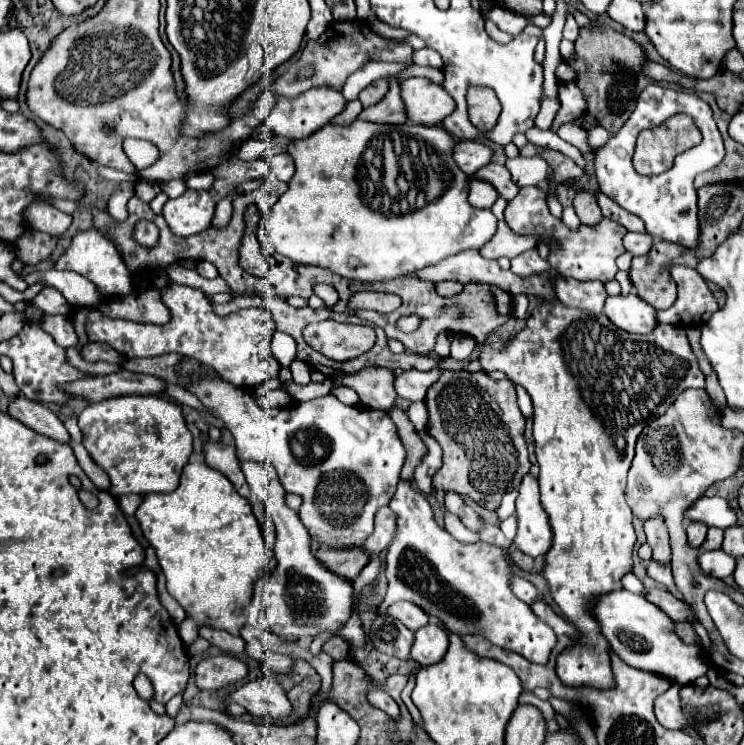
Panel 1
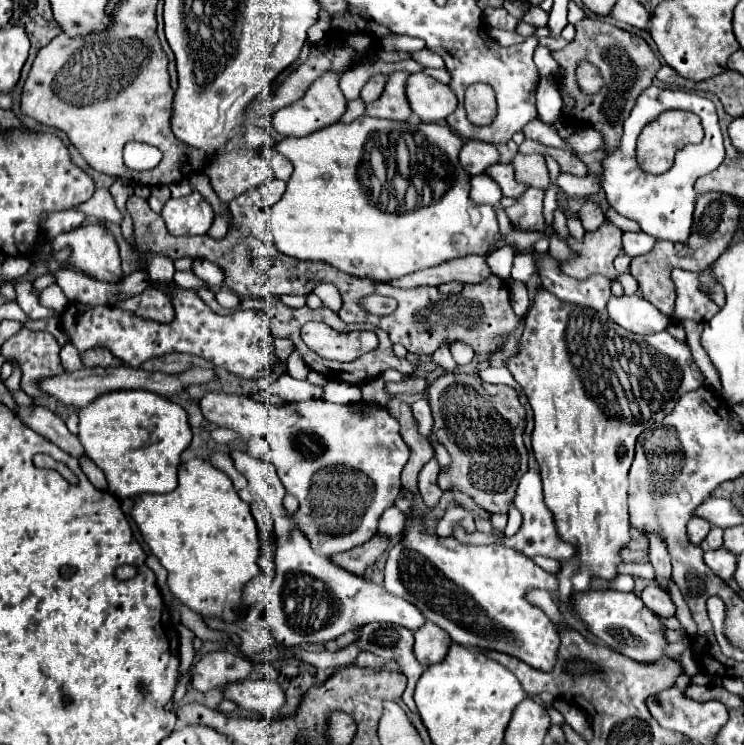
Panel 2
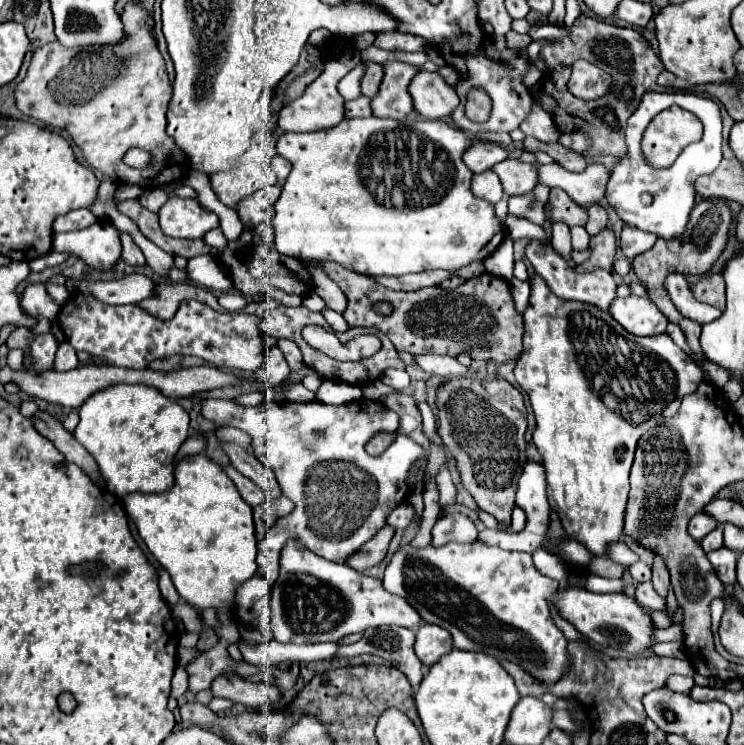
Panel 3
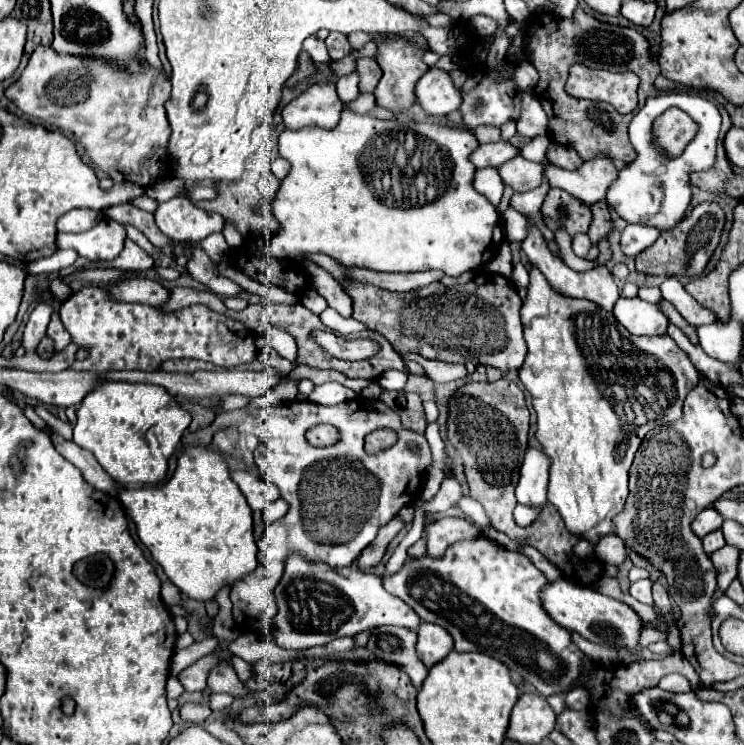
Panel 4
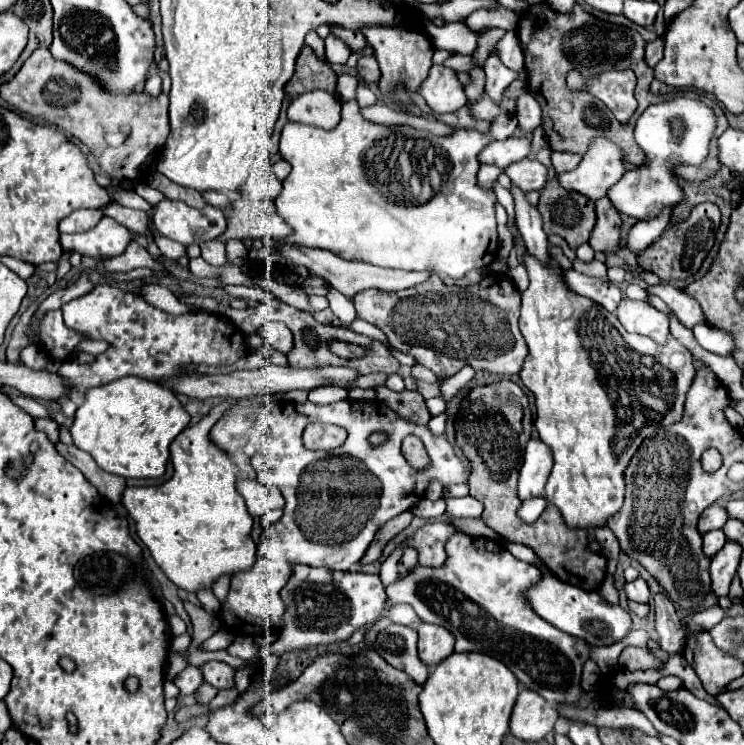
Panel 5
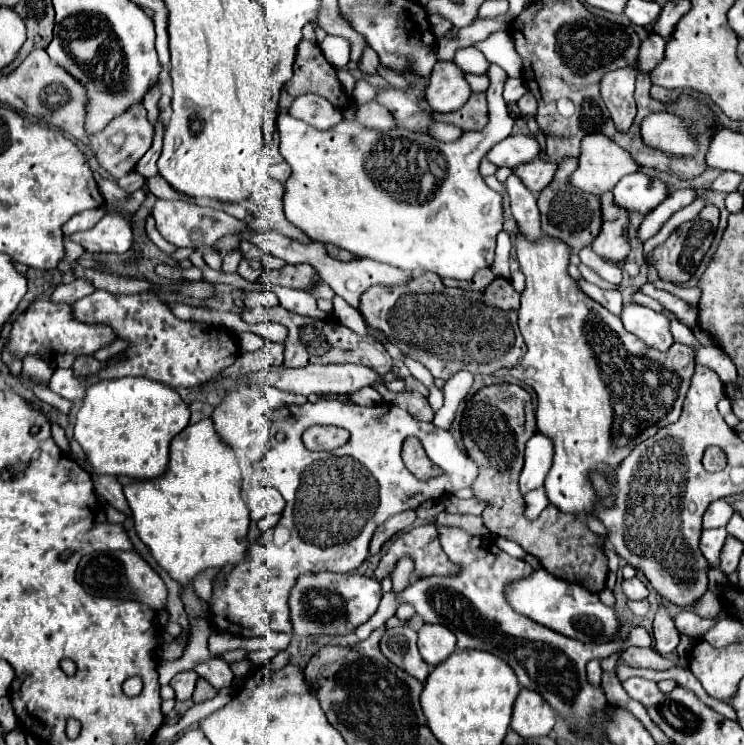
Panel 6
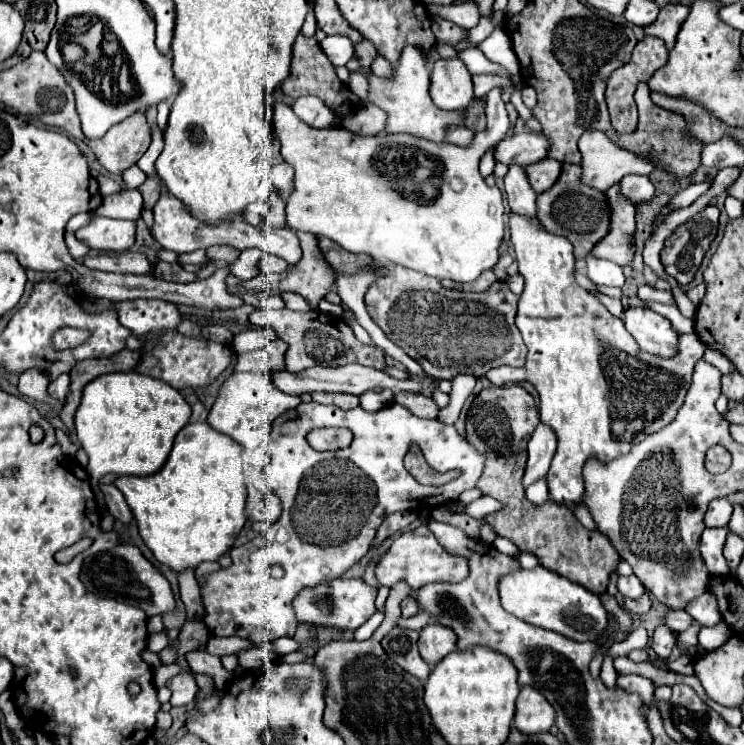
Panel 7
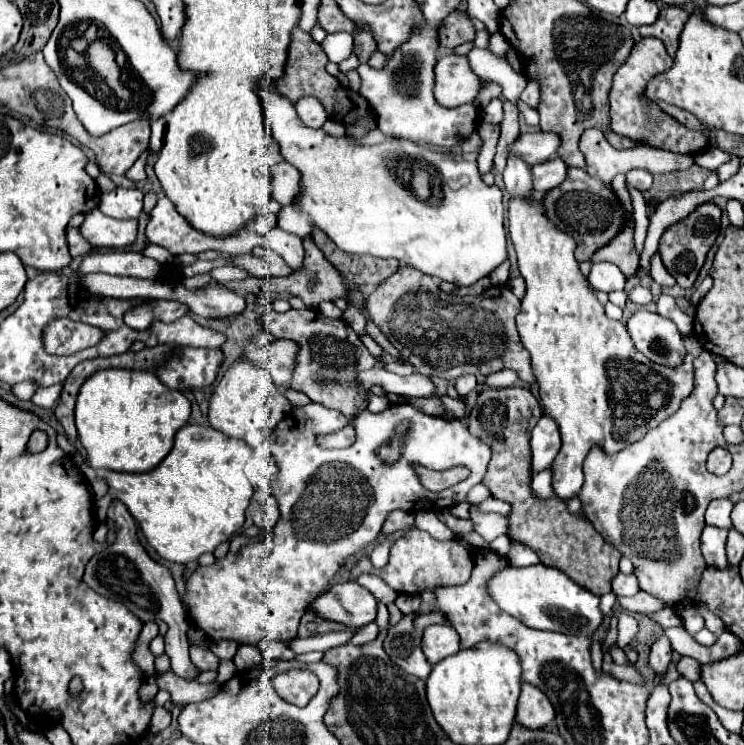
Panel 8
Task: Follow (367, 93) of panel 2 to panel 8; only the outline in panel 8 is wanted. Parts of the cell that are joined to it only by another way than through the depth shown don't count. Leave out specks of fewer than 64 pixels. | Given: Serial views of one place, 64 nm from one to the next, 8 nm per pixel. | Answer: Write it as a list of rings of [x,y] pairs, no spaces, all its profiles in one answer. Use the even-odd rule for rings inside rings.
[[[358,30],[358,34],[354,36],[354,54],[358,54],[362,62],[366,62],[366,60],[370,60],[374,50],[376,50],[376,42],[374,42],[372,34]]]

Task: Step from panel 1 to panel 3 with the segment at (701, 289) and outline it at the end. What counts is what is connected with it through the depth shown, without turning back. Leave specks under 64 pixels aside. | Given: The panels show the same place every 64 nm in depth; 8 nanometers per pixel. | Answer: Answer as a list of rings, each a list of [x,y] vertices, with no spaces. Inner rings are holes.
[[[674,272],[674,274],[670,274],[666,278],[666,290],[668,290],[674,306],[678,308],[678,312],[684,318],[690,318],[690,320],[694,320],[698,324],[708,324],[714,318],[718,318],[718,314],[722,314],[718,308],[696,300],[696,296],[690,290],[688,278],[684,274],[680,274],[680,272]]]

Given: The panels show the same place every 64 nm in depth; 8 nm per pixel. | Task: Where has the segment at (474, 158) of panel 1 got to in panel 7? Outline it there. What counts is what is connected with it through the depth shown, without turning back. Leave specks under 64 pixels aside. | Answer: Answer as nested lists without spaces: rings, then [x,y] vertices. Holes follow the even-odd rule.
[[[524,132],[524,134],[514,134],[510,138],[504,138],[494,148],[494,160],[506,166],[512,164],[528,166],[546,158],[546,150],[548,150],[548,142],[542,134]]]

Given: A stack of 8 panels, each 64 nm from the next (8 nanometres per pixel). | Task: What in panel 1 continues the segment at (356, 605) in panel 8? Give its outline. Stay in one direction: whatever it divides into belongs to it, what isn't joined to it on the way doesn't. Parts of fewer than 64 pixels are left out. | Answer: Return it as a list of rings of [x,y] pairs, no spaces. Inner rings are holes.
[[[242,462],[242,472],[250,490],[266,506],[278,534],[274,544],[278,568],[276,574],[272,574],[262,588],[262,622],[266,624],[262,628],[270,630],[282,640],[312,640],[324,630],[340,630],[350,618],[350,610],[354,604],[352,584],[324,570],[324,566],[320,566],[320,562],[314,558],[310,550],[310,534],[302,526],[298,512],[286,506],[284,490],[278,482],[278,476],[274,474],[274,468],[256,462]],[[396,602],[388,608],[388,614],[402,620],[402,624],[408,626],[412,632],[428,624],[428,614],[420,606],[414,606],[412,602]]]

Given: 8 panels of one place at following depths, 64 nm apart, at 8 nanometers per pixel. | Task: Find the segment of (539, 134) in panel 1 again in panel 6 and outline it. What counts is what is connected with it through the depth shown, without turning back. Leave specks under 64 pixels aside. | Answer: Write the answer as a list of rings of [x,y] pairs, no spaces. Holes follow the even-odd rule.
[[[526,92],[520,100],[518,100],[518,110],[520,110],[520,116],[526,118],[526,116],[536,116],[536,98]]]

